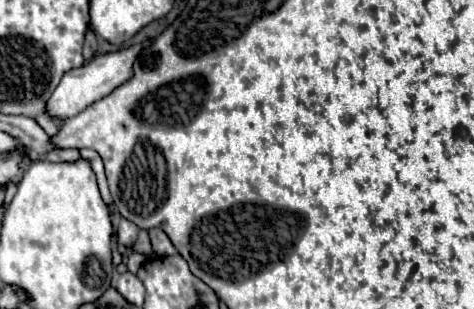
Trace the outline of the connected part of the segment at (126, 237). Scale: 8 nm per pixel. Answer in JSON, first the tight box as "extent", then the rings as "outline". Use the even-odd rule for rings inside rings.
{"extent":[117,218,139,246],"outline":[[[121,218],[119,226],[117,226],[117,240],[119,240],[119,244],[123,244],[123,246],[131,246],[131,244],[137,240],[138,234],[139,228],[137,228],[135,224],[131,224],[129,220]]]}

